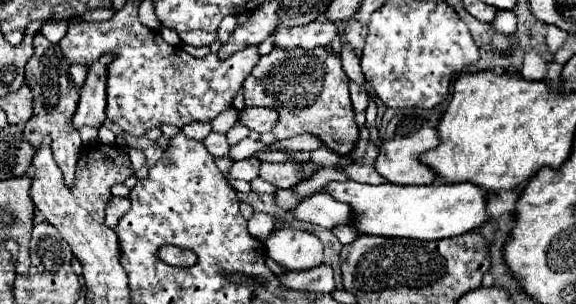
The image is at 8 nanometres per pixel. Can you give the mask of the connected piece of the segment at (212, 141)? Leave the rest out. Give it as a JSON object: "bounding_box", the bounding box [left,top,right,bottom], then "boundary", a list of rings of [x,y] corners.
{"bounding_box":[203,132,230,157],"boundary":[[[211,132],[204,140],[203,143],[207,150],[215,157],[224,157],[229,154],[230,146],[227,142],[225,134]]]}

